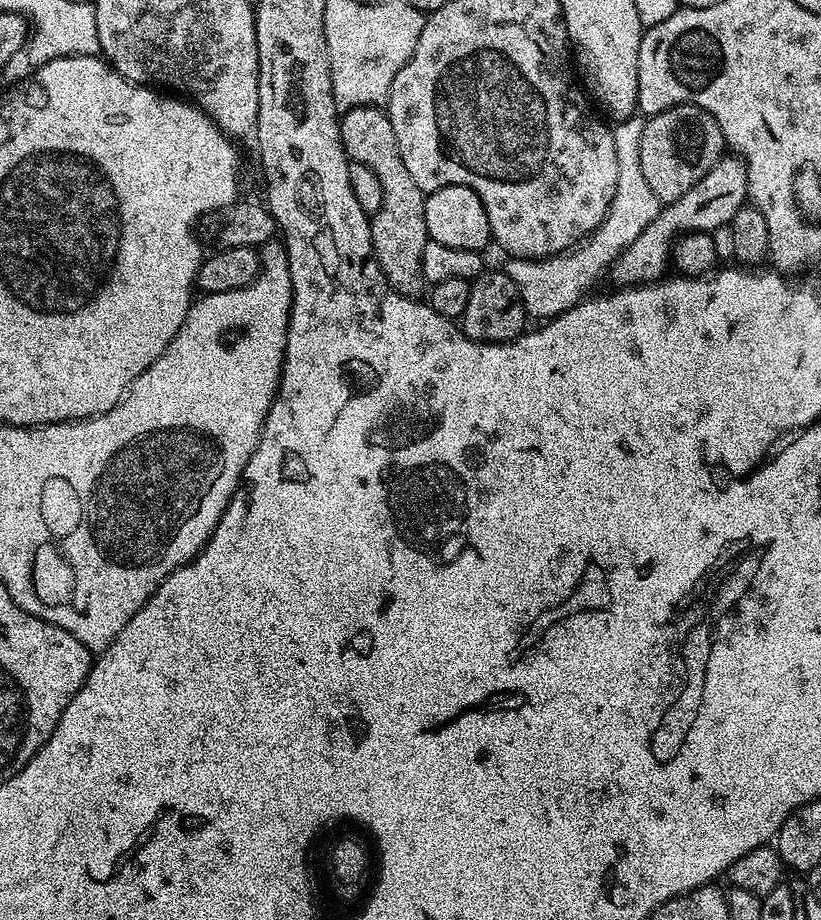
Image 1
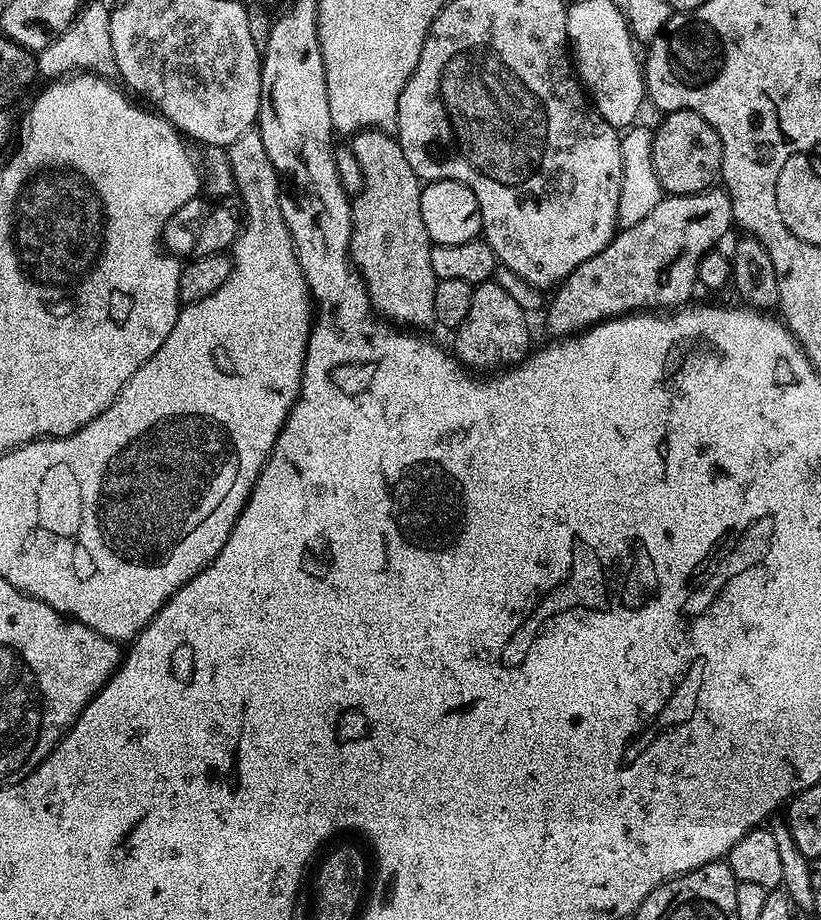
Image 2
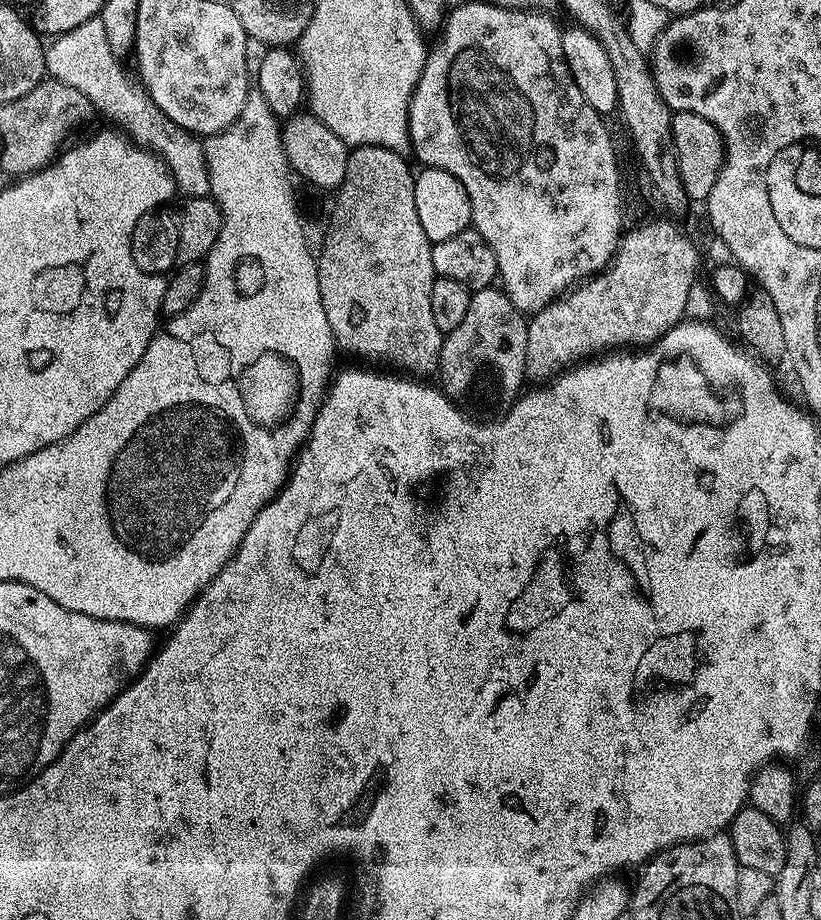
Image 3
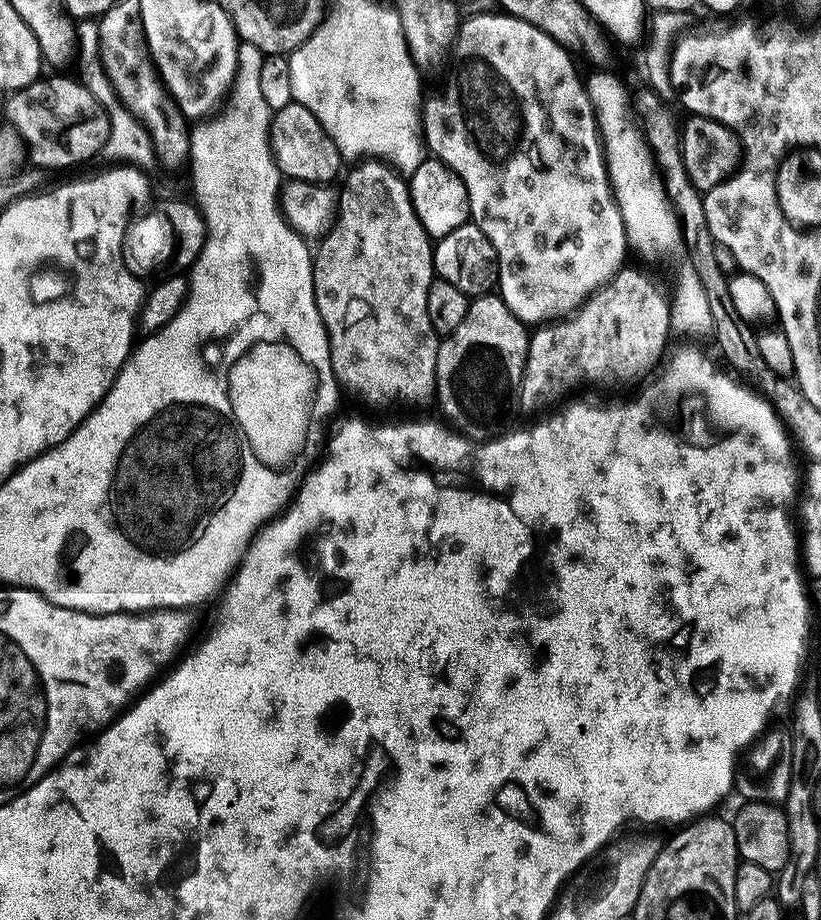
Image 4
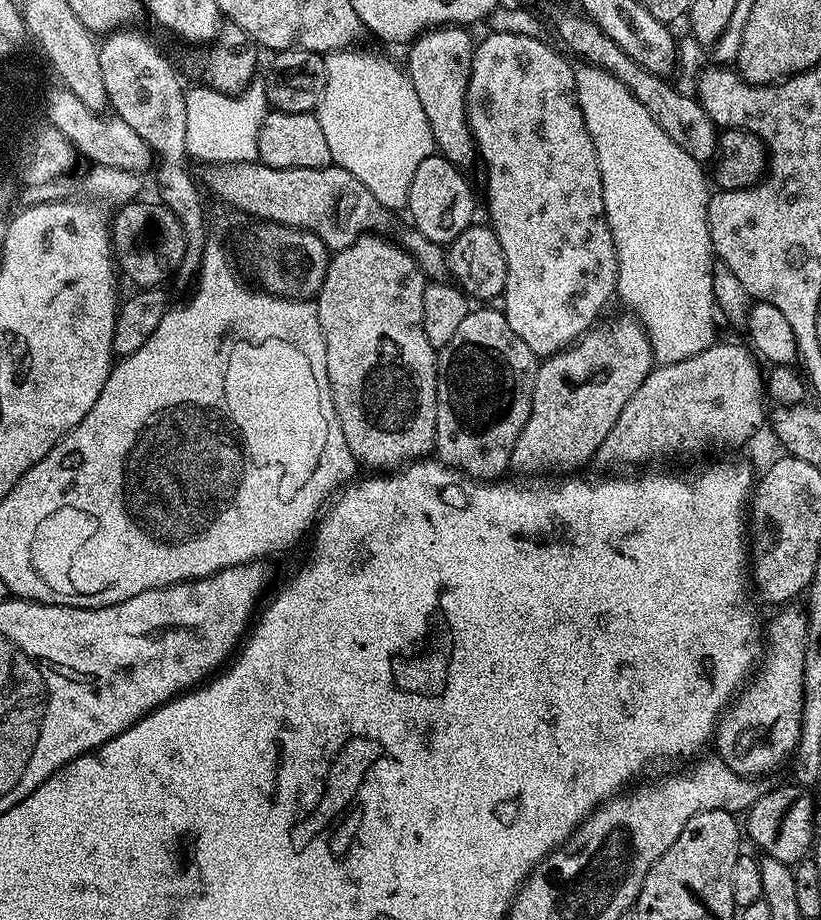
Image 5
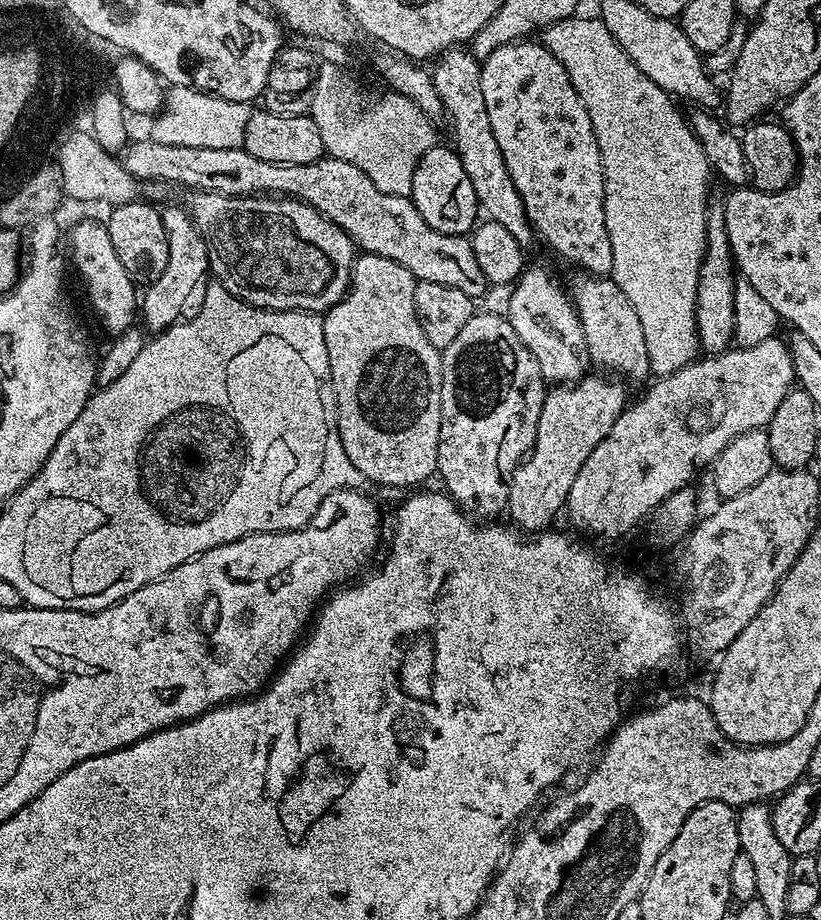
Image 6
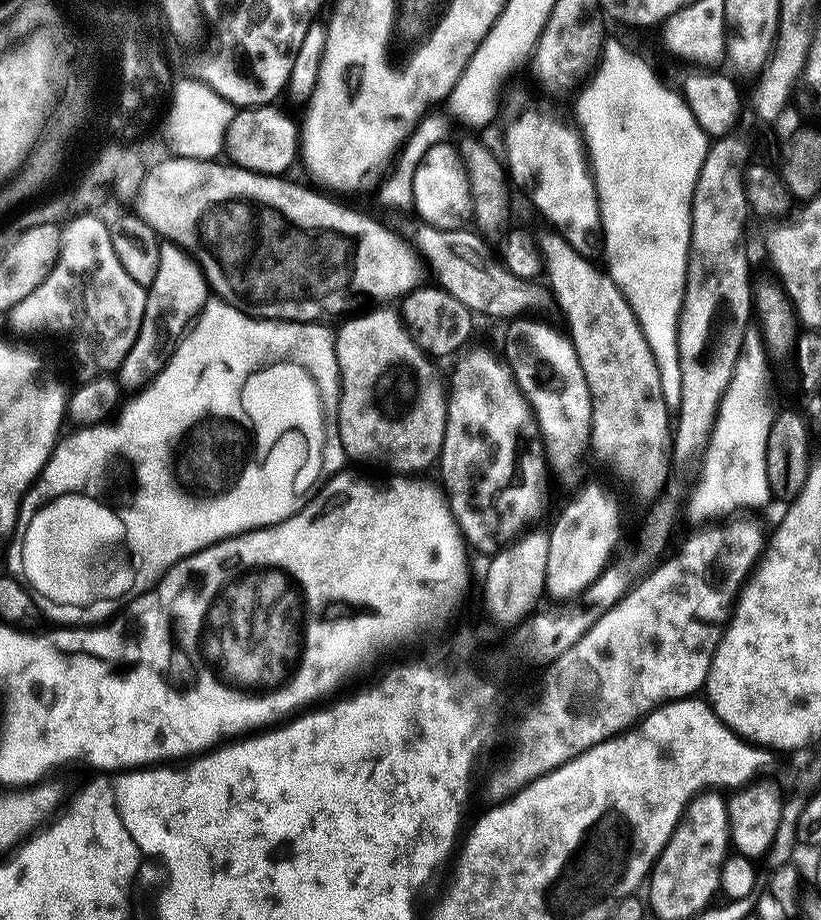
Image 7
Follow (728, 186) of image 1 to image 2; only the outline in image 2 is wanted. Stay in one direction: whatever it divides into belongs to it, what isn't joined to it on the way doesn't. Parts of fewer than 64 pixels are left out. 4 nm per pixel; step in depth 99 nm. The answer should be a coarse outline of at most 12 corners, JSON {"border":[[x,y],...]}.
{"border":[[723,187],[665,195],[560,281],[553,337],[675,310],[734,228]]}

